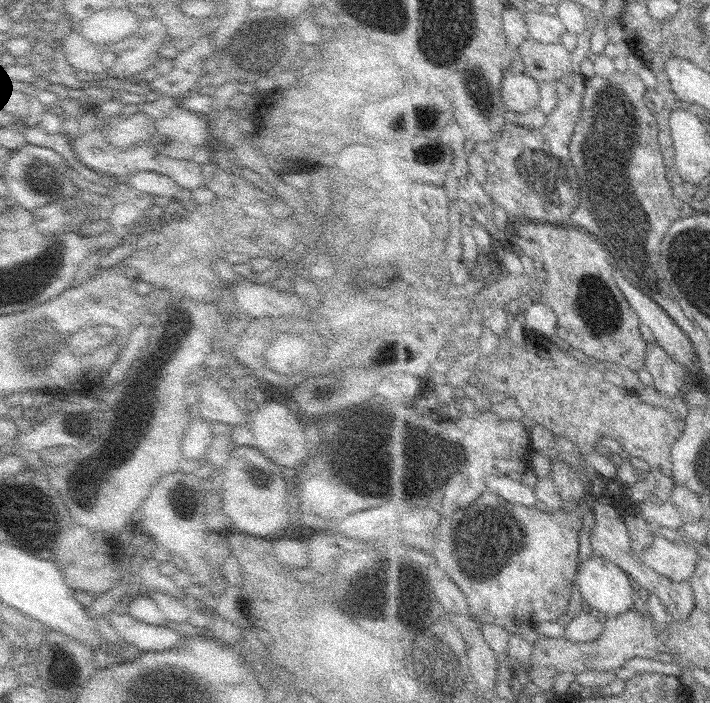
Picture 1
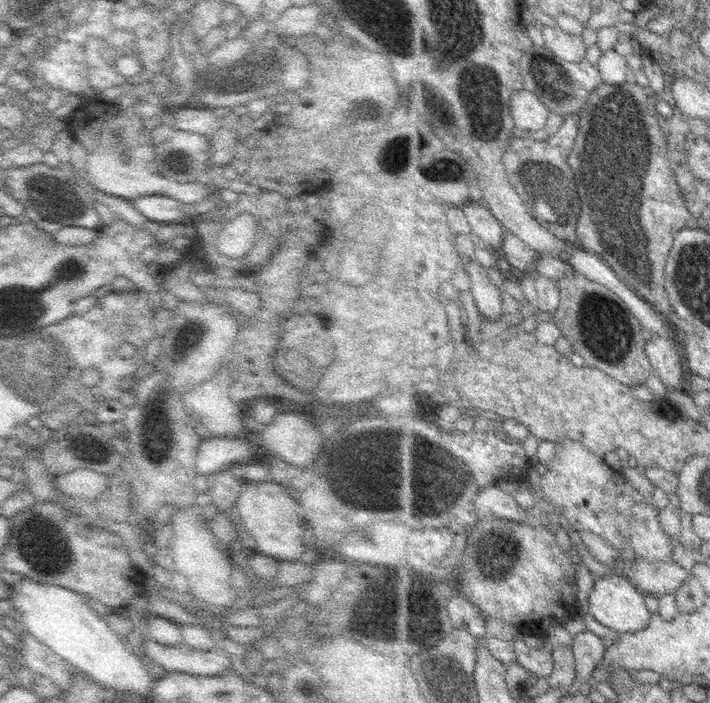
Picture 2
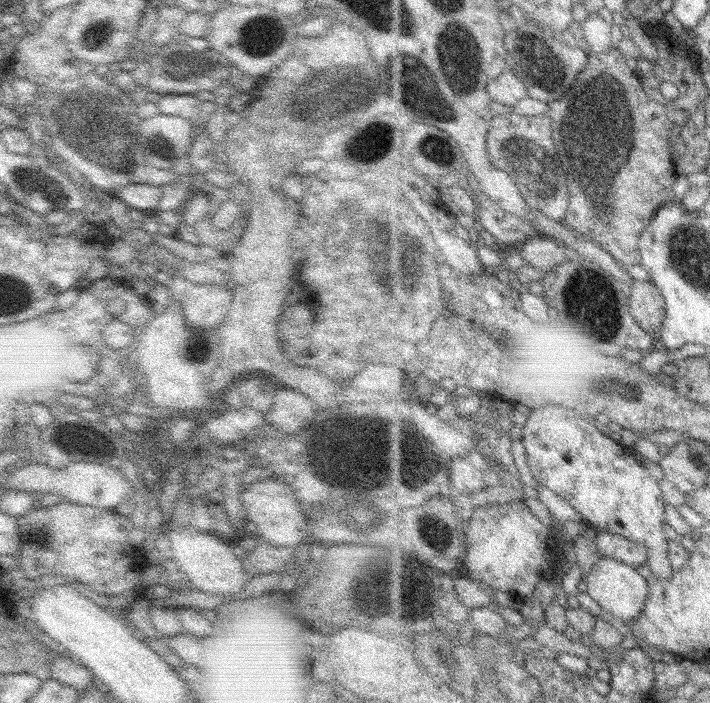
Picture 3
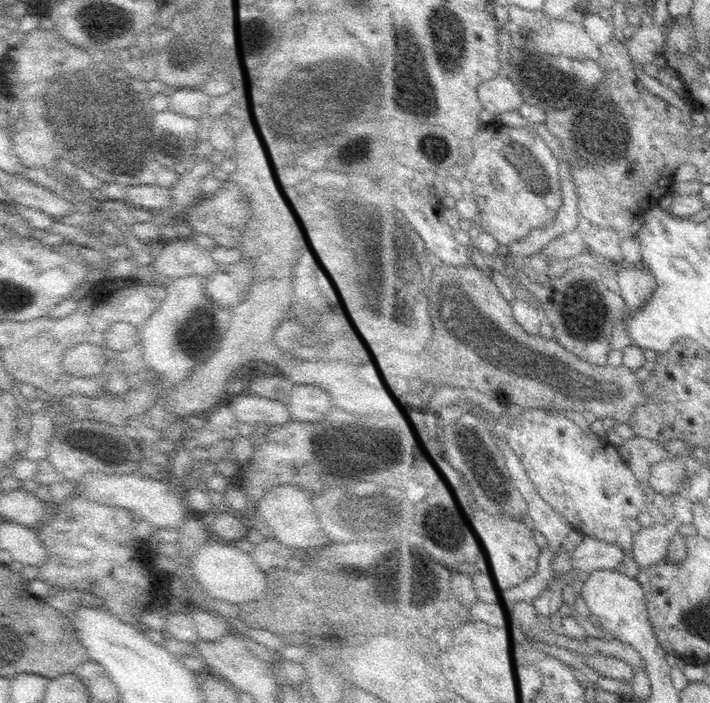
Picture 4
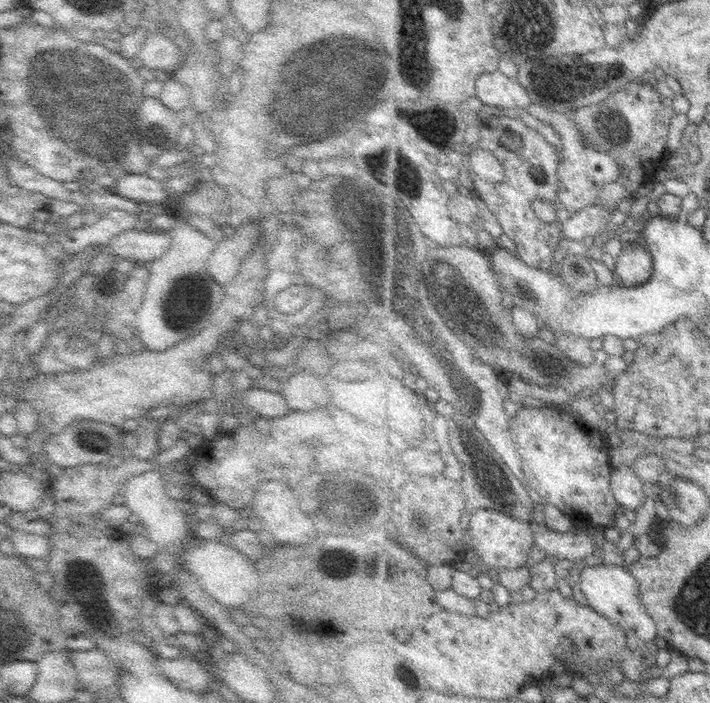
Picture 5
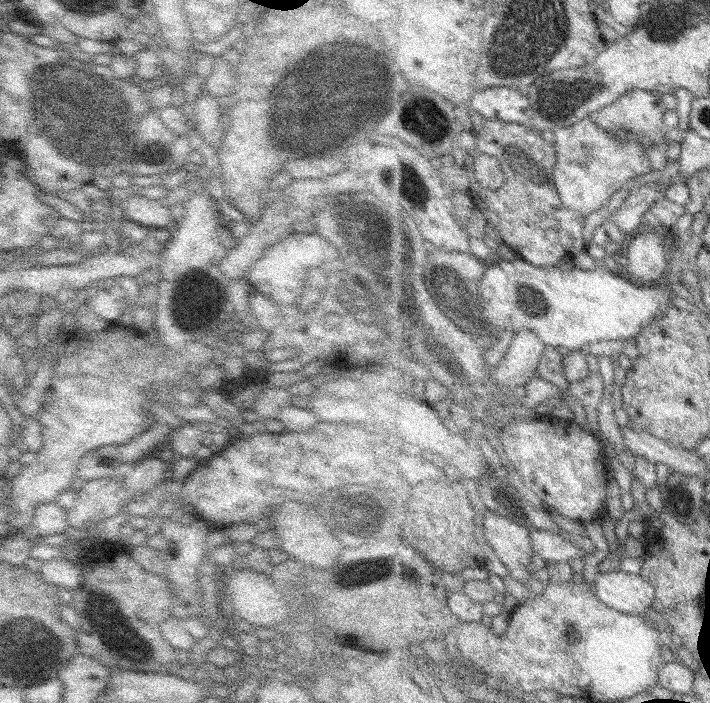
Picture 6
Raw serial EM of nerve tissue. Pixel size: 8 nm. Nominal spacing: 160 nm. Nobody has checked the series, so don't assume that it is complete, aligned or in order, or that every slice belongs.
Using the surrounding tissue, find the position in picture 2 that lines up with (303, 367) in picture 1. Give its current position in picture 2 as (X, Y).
(310, 384)

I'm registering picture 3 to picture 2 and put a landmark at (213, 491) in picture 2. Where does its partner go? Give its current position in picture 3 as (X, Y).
(203, 474)

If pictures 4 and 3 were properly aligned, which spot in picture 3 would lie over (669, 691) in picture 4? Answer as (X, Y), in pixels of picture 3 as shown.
(676, 688)

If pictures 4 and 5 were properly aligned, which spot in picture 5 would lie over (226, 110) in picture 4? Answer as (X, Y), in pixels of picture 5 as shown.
(212, 100)

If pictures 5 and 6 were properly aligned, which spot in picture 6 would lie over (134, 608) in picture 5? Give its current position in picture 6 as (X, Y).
(149, 624)

